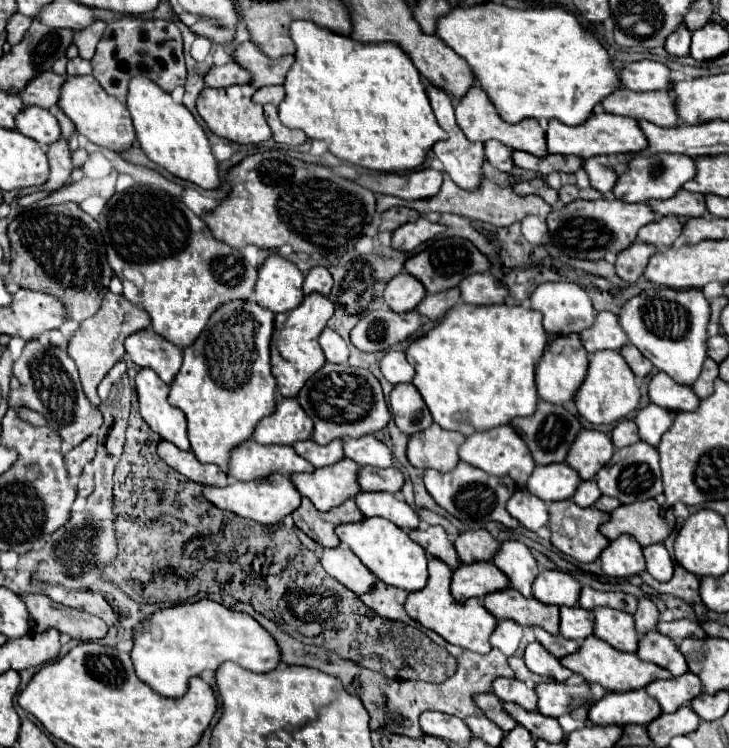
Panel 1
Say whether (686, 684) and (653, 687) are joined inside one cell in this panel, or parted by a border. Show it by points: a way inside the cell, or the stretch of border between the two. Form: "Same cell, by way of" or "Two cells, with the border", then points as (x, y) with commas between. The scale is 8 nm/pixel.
Same cell, by way of (669, 693)

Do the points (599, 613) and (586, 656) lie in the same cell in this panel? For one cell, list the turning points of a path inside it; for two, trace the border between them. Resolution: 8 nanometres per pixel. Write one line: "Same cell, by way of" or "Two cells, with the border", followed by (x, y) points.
Two cells, with the border (593, 635), (600, 640), (604, 640), (604, 642), (607, 642), (612, 648), (620, 652), (636, 653)

